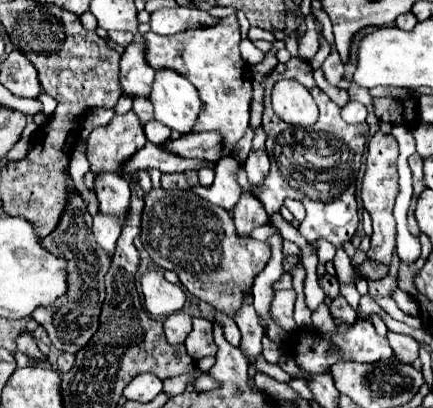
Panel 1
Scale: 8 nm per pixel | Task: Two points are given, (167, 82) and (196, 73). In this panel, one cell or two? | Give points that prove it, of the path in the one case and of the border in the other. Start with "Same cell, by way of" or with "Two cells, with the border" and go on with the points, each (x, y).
Two cells, with the border (156, 72), (161, 69), (170, 69), (172, 72), (177, 72), (179, 75), (186, 77), (197, 88), (202, 101), (202, 109), (193, 127), (195, 131)

